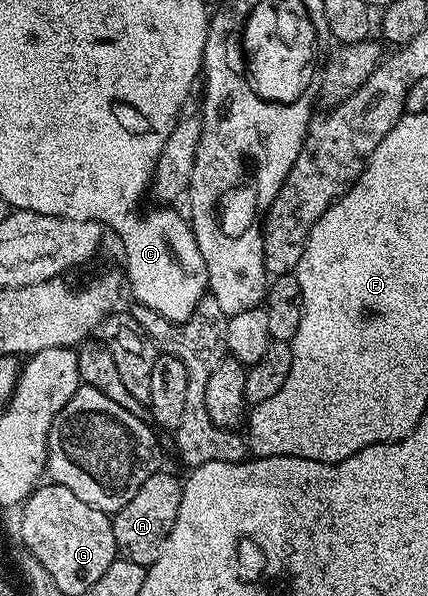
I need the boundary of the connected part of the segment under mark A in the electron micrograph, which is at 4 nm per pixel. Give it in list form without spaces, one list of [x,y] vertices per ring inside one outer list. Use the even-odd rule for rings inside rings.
[[[159,472],[148,476],[144,484],[140,484],[140,492],[124,504],[117,514],[113,515],[114,539],[119,555],[132,564],[148,567],[160,556],[160,548],[164,548],[164,540],[168,540],[168,532],[172,532],[172,524],[176,524],[176,512],[180,512],[182,499],[181,481],[177,482],[170,474]]]

